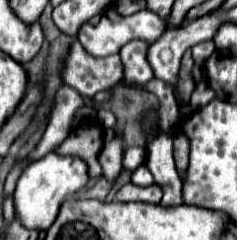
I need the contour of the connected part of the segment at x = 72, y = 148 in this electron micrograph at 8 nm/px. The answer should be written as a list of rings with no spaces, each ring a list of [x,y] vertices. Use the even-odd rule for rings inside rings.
[[[82,123],[68,135],[68,139],[56,151],[62,155],[78,155],[86,159],[90,177],[96,177],[96,175],[102,175],[102,169],[98,163],[100,149],[102,149],[102,125],[92,123],[90,127],[86,127],[86,123]]]

